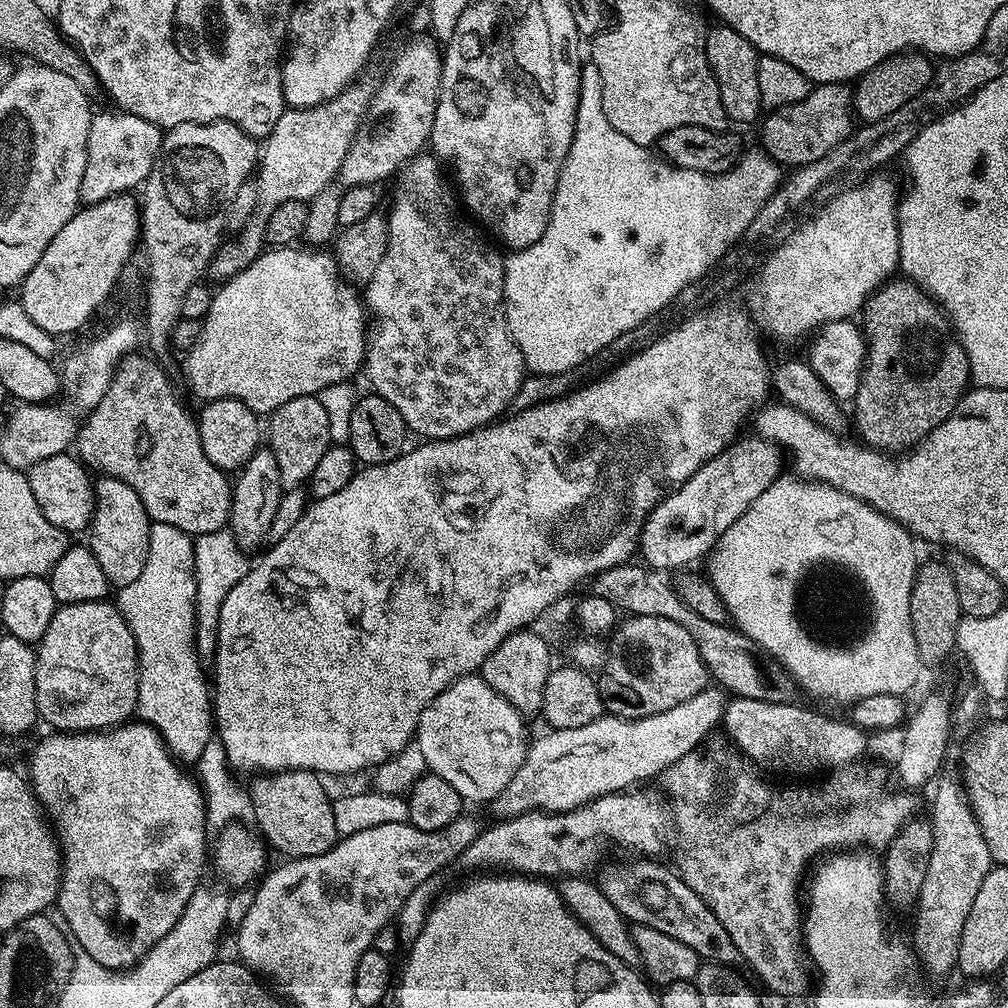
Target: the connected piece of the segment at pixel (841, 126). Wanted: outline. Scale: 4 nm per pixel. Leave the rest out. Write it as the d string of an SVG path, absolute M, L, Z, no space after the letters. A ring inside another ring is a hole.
M847 83L818 84L812 87L810 94L806 94L806 98L802 98L802 102L769 111L760 128L760 136L764 139L763 151L779 165L789 164L792 170L825 157L854 131L852 93L853 89Z

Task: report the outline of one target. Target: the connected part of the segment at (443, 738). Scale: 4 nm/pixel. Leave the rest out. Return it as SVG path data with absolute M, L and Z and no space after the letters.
M473 674L458 678L446 690L442 690L442 694L438 694L438 698L434 698L426 710L422 710L414 742L422 750L422 758L426 758L428 772L446 778L446 782L458 790L465 802L492 802L506 790L527 756L530 737L524 733L524 724L526 720L520 711L510 706L510 702L506 702L506 698L502 698L502 694L498 694L498 690L489 686L479 674Z

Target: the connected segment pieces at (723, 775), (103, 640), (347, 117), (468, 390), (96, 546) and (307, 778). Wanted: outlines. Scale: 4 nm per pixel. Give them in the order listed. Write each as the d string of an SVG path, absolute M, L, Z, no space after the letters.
M692 751L687 756L674 762L662 773L662 781L664 780L665 788L663 788L663 791L669 797L672 795L676 799L676 805L673 803L670 808L671 815L674 817L675 835L676 832L680 835L680 849L676 852L677 865L675 864L675 867L678 869L678 874L686 882L686 886L690 886L690 890L694 890L694 894L698 894L702 898L702 902L706 902L706 906L710 906L714 910L714 918L718 918L718 922L722 922L722 926L726 926L726 934L730 934L734 946L738 946L741 961L745 965L748 963L756 971L757 978L765 984L763 987L767 991L776 992L779 996L785 998L791 996L803 997L807 993L810 968L806 963L805 949L802 947L802 880L800 884L800 875L804 871L806 871L805 873L809 871L813 861L831 853L833 850L844 850L849 846L867 846L872 850L883 849L898 834L901 826L917 815L916 800L912 797L915 795L908 790L899 790L900 792L892 792L889 796L880 796L880 787L884 784L883 770L880 768L867 768L864 762L857 762L843 770L837 771L833 775L836 777L824 788L824 804L828 809L825 812L816 812L816 796L808 788L788 788L784 793L775 792L763 780L763 778L765 779L763 775L757 774L755 771L752 771L753 773L747 772L742 765L736 764L734 757L728 756L724 760L723 754L716 752L713 756L708 756L703 760L699 754L699 751Z
M95 600L94 602L78 602L57 607L54 618L50 618L50 626L46 626L46 634L38 642L36 648L36 673L34 686L36 687L36 710L41 721L49 724L49 729L60 732L102 732L110 728L119 728L135 713L138 702L138 650L134 642L134 634L122 618L119 608L108 600Z
M364 74L337 96L318 106L285 107L278 122L274 122L274 130L270 130L270 134L263 137L262 147L258 152L258 175L255 177L258 186L256 212L241 232L228 238L232 240L225 239L216 249L210 265L213 273L216 271L220 278L227 278L238 275L243 268L250 266L250 262L257 260L261 252L265 251L264 231L270 214L274 214L274 210L278 210L282 202L310 202L339 177L342 158L346 158L346 150L350 150L352 139L356 137L361 122L368 115L376 86L377 81Z
M421 154L404 165L395 181L397 182L396 201L393 202L392 209L386 212L388 221L386 254L382 254L382 262L378 262L378 270L374 270L374 274L366 281L366 288L368 288L366 308L370 313L370 327L366 332L366 372L368 368L368 380L372 383L371 391L390 402L390 405L398 410L409 433L417 432L420 438L428 440L448 440L451 436L462 436L465 432L475 432L477 428L493 423L503 413L500 411L519 394L520 387L524 384L524 374L526 375L522 350L515 344L511 336L504 313L505 257L499 256L484 241L485 233L462 211L453 189L452 192L448 189L448 184L444 181L444 176L440 171L442 171L440 161L431 154Z
M101 475L95 481L96 513L92 516L90 547L94 558L98 558L98 566L102 566L102 574L106 574L109 585L119 586L134 582L138 574L142 574L142 566L146 566L146 554L150 546L150 530L153 521L148 519L142 506L142 498L113 476Z
M294 770L260 774L253 780L256 781L250 787L252 816L269 849L277 848L284 858L301 860L326 854L336 845L338 828L334 824L333 797L328 796L325 781L317 773Z

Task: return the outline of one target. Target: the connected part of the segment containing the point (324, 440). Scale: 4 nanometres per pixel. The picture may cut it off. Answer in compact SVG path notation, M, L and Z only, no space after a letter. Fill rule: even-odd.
M319 395L303 396L302 398L290 398L282 406L278 406L271 413L266 426L266 436L270 441L270 447L274 458L278 458L278 474L280 475L280 487L284 492L295 488L304 488L314 474L314 468L321 461L322 454L333 445L330 438L330 417L326 415Z

